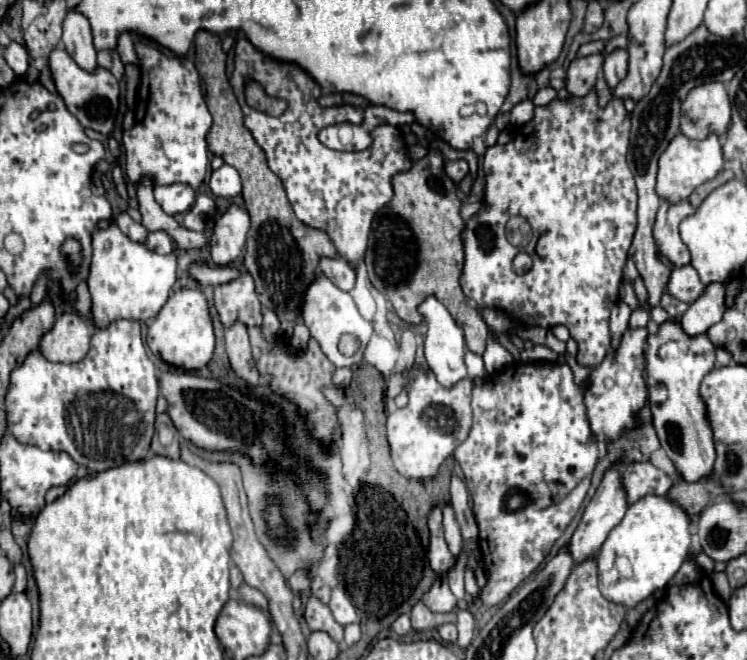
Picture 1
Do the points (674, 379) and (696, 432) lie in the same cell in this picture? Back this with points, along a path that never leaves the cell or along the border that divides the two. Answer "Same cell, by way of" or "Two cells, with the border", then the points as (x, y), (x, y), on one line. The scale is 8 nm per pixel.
Same cell, by way of (677, 411)

